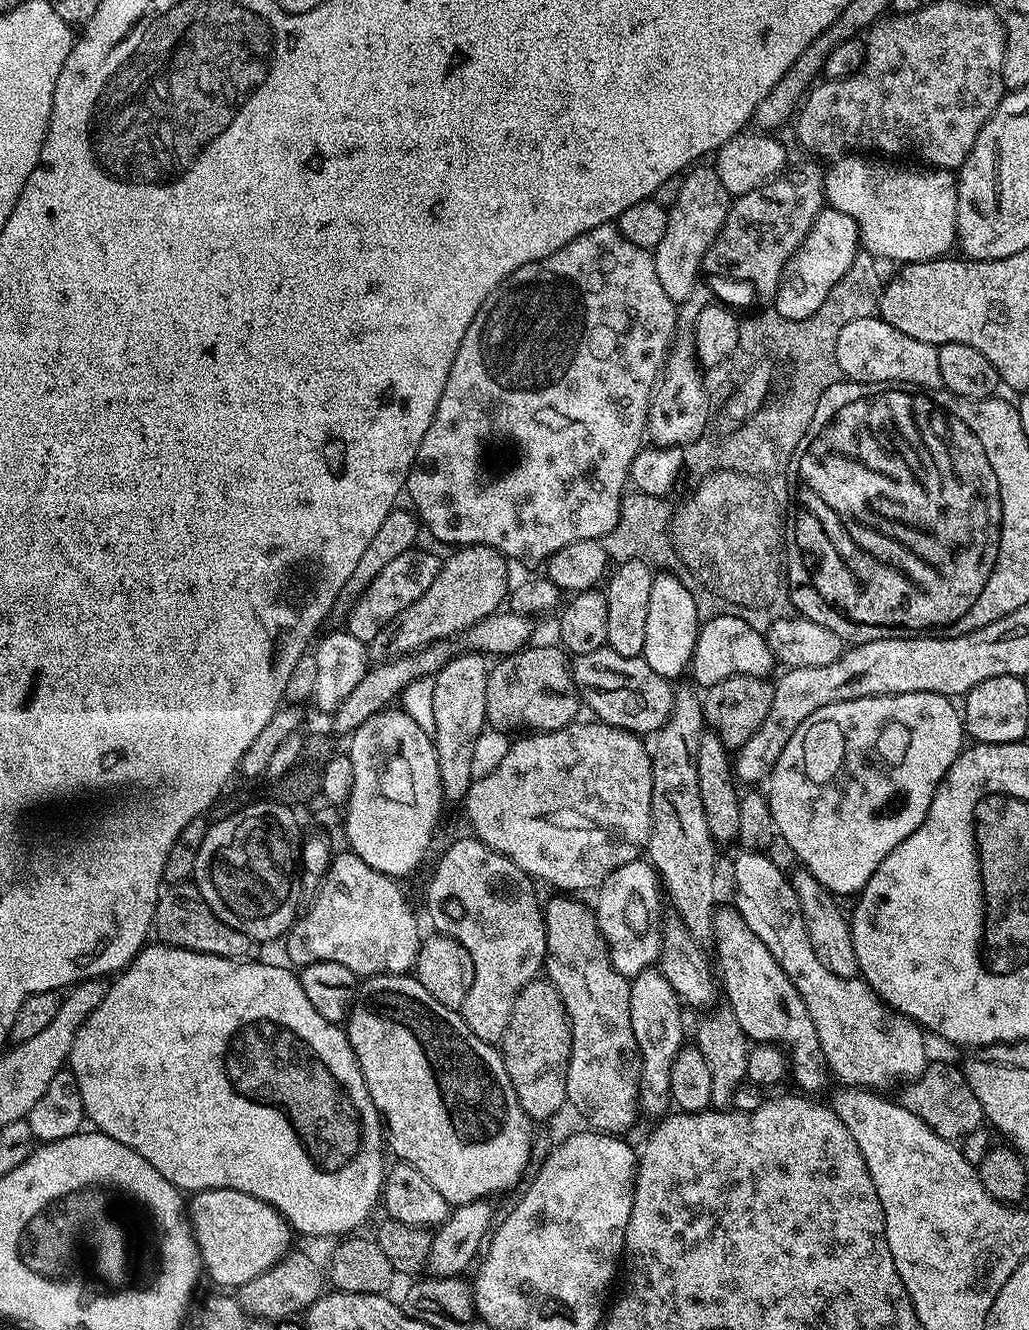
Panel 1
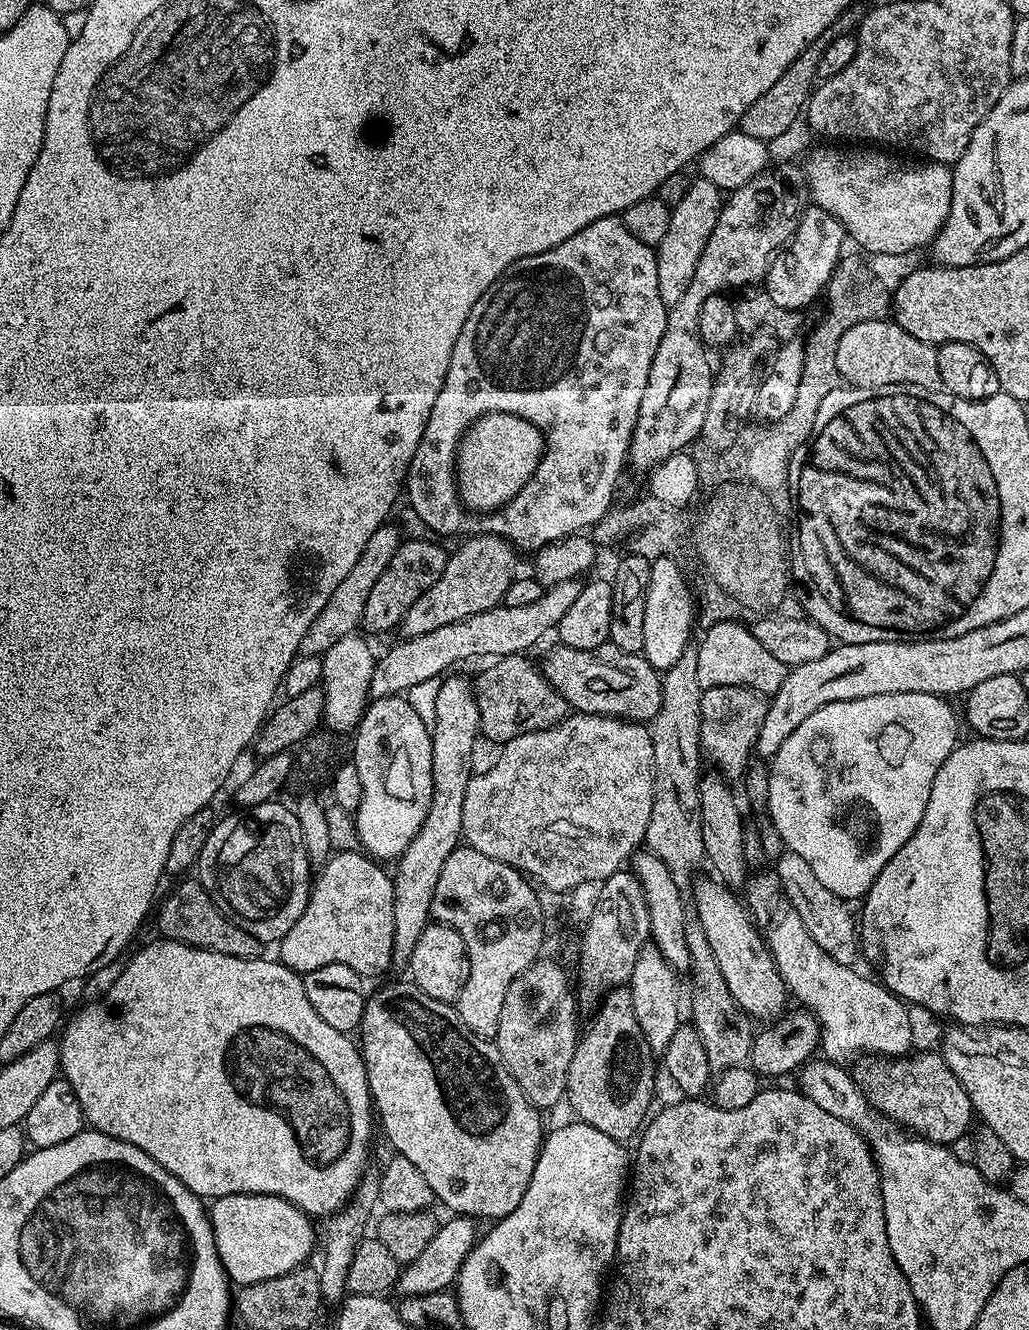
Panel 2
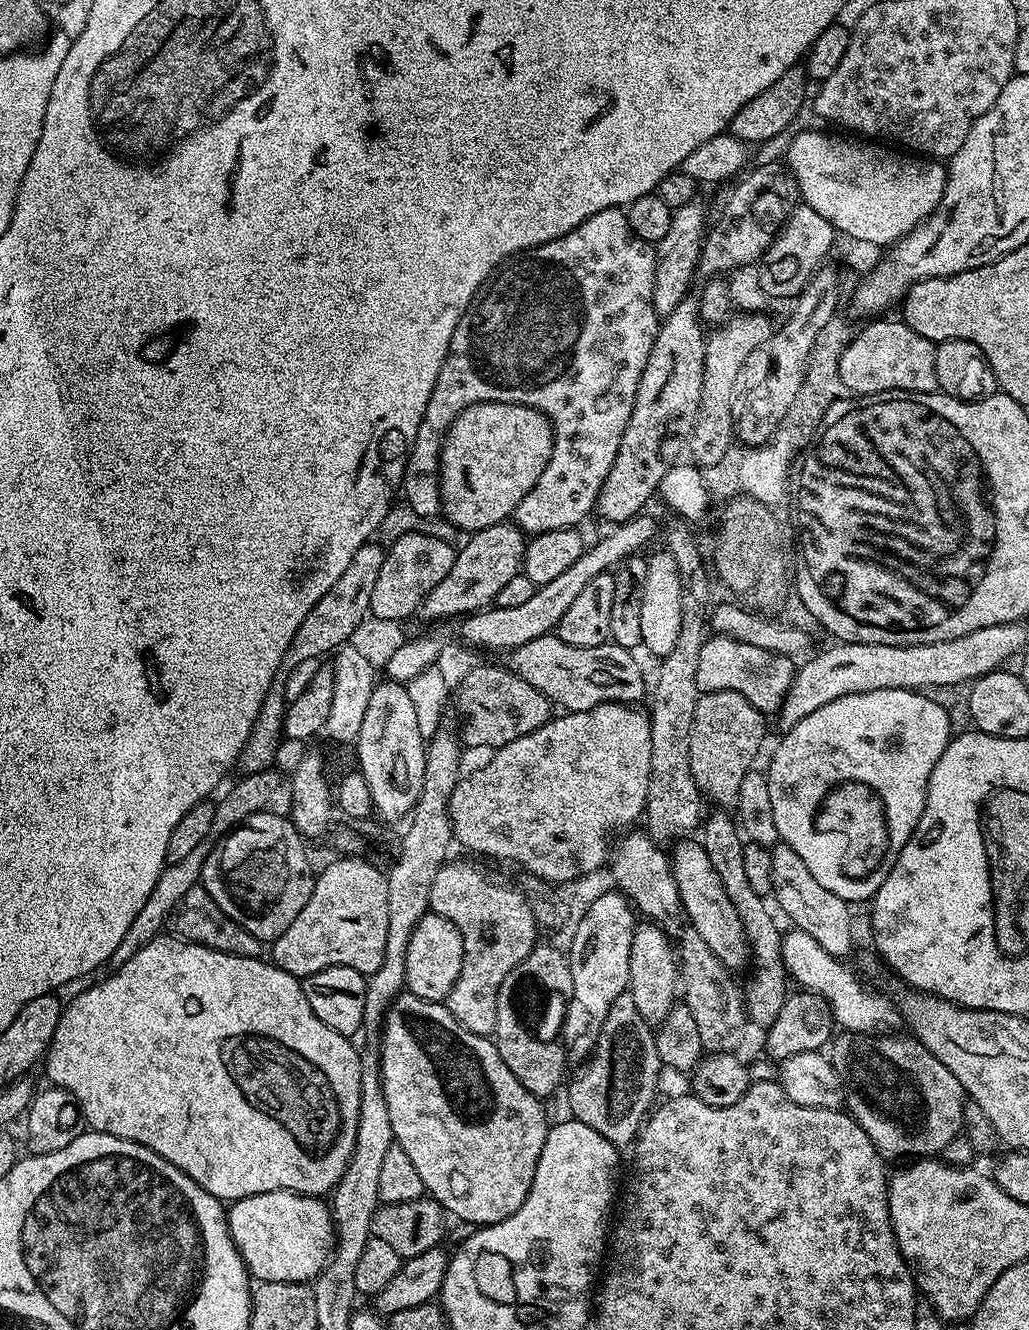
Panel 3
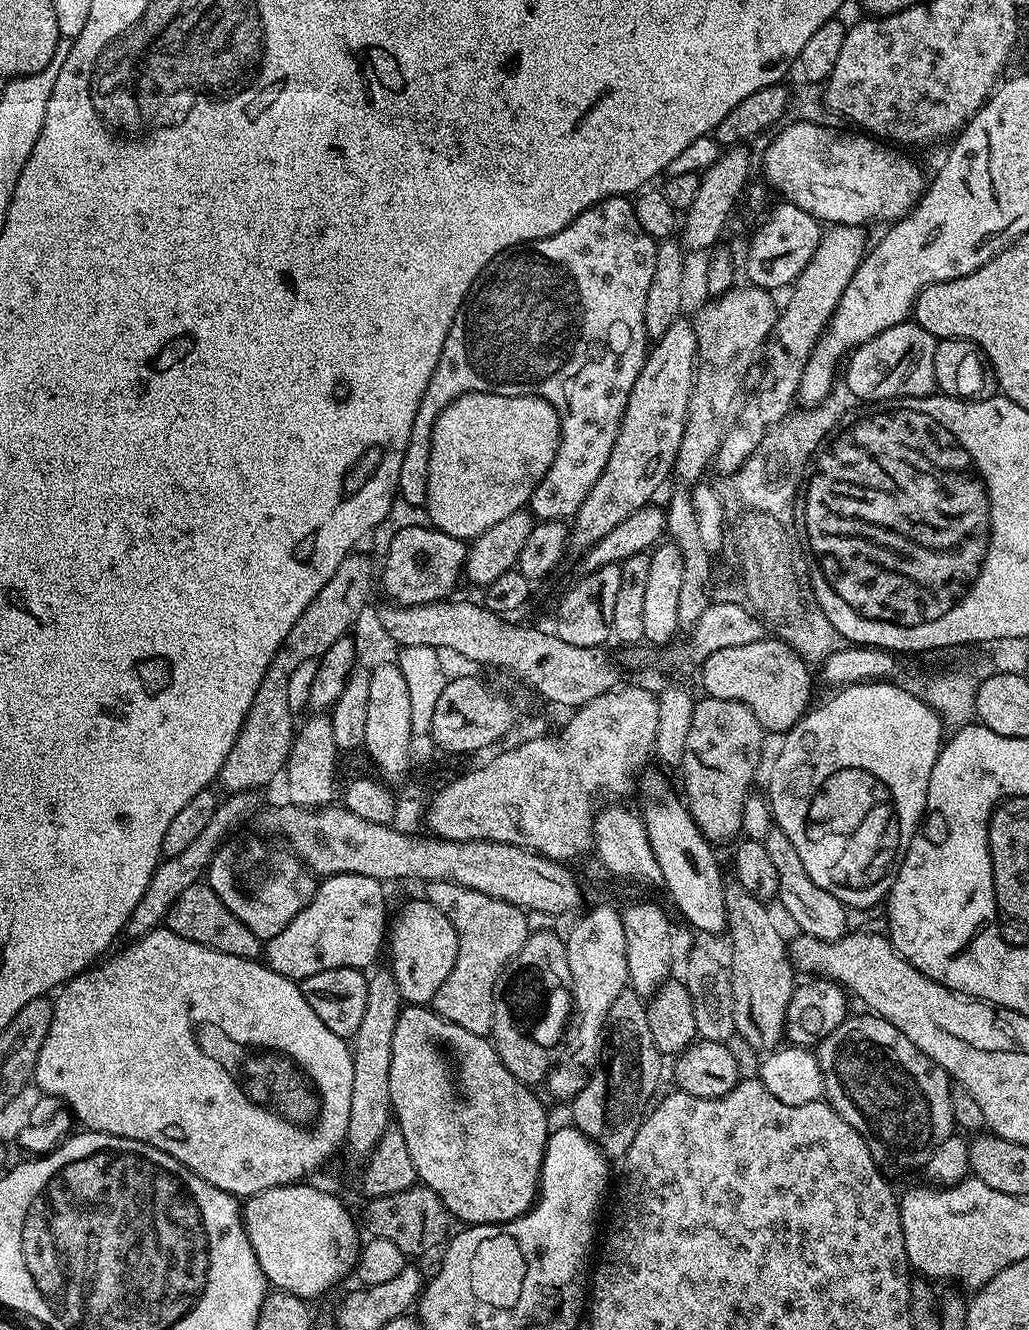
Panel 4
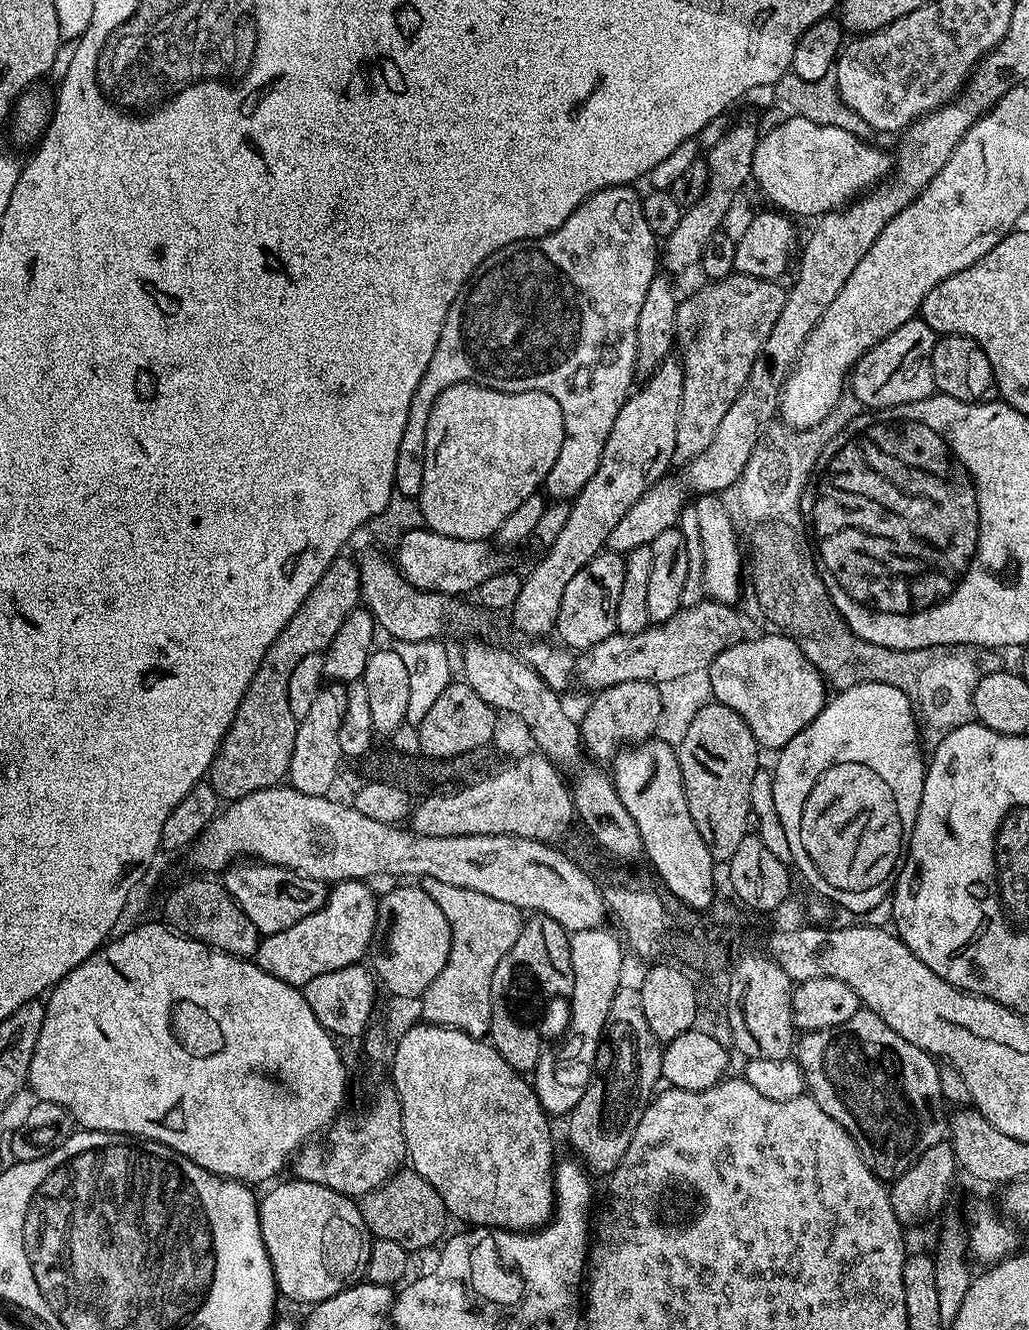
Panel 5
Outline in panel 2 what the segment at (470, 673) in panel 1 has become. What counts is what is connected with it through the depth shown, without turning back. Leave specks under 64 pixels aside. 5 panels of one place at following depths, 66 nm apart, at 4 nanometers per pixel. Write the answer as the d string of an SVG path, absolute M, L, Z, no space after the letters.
M448 674L440 680L440 689L434 713L434 726L430 729L432 734L432 797L430 810L426 810L426 822L418 830L398 858L395 865L396 872L392 876L392 889L394 890L394 950L392 951L392 968L407 969L412 963L414 946L418 946L418 938L422 938L422 930L426 930L432 920L432 903L434 902L434 886L438 886L438 874L442 874L442 865L446 858L462 844L462 802L466 802L466 786L472 781L474 767L472 768L472 755L476 752L476 736L480 731L480 701L477 689L471 679L464 676Z

